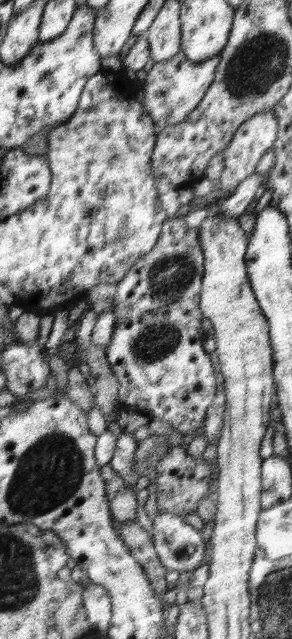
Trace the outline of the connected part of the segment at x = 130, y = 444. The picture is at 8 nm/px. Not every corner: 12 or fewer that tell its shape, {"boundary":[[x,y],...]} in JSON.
{"boundary":[[123,430],[109,465],[136,489],[134,434]]}

